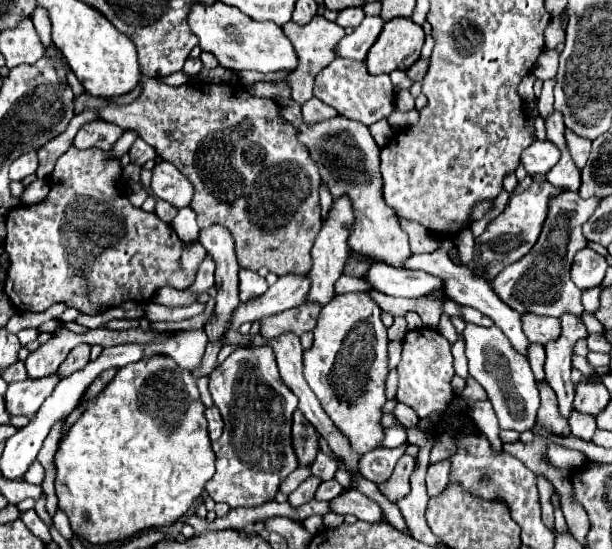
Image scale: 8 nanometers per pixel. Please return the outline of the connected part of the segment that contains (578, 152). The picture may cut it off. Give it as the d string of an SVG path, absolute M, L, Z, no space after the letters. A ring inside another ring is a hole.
M570 129L566 131L566 143L570 149L570 155L576 163L578 169L582 169L586 165L586 159L590 155L590 139L580 139L578 135L574 135Z

